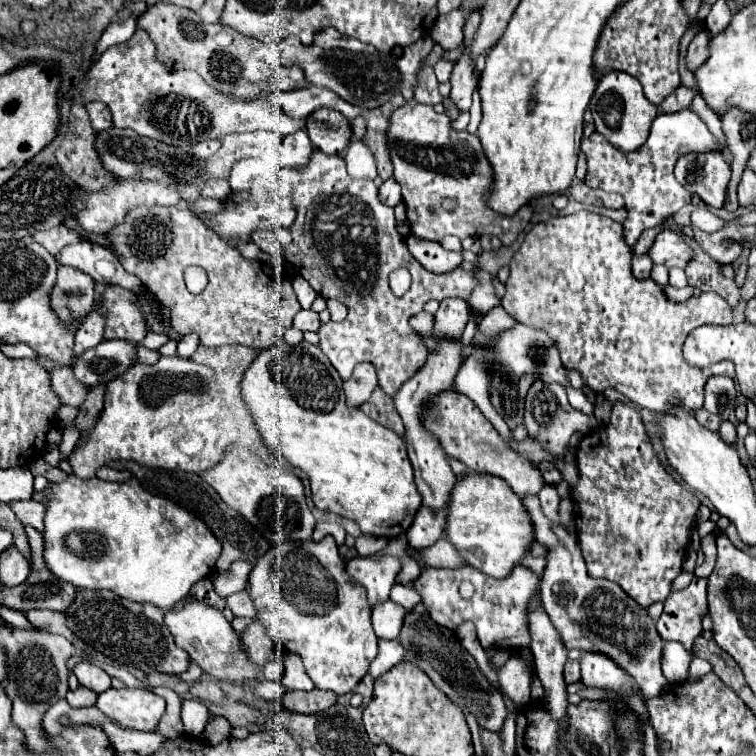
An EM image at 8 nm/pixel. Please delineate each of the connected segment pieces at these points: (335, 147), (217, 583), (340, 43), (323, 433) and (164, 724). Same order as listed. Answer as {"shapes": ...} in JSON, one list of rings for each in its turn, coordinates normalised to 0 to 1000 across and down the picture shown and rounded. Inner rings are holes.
{"shapes":[[[[418,144],[415,152],[405,157],[405,176],[429,202],[450,202],[466,181],[466,168],[452,149],[442,144]]],[[[310,742],[299,758],[286,758],[283,763],[283,782],[291,784],[291,790],[302,790],[307,784],[315,784],[325,779],[328,758],[333,755],[333,747],[325,742]]],[[[442,36],[415,44],[415,54],[410,60],[399,60],[392,49],[381,49],[376,60],[373,86],[397,89],[410,112],[431,115],[463,139],[476,139],[484,144],[511,136],[521,123],[532,123],[534,131],[545,131],[545,115],[556,91],[553,78],[561,78],[566,70],[566,65],[545,65],[542,60],[532,75],[524,78],[516,70],[503,70],[492,60],[481,60],[468,49],[447,44]]],[[[399,451],[389,459],[370,454],[344,464],[320,496],[317,522],[349,589],[407,631],[413,639],[413,660],[421,673],[471,689],[476,702],[492,710],[516,713],[540,702],[545,684],[556,671],[556,652],[548,642],[537,589],[532,578],[508,562],[500,562],[479,544],[460,544],[452,530],[452,501],[423,459]]],[[[204,909],[198,914],[206,917],[206,919],[212,919],[220,927],[220,943],[212,951],[209,970],[214,970],[220,978],[235,978],[235,975],[241,975],[243,972],[243,962],[241,962],[241,951],[238,951],[241,925],[228,911]]]]}

